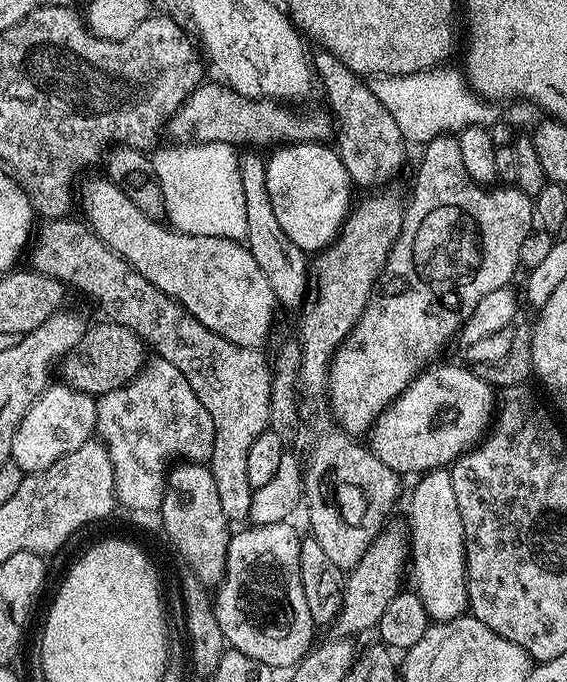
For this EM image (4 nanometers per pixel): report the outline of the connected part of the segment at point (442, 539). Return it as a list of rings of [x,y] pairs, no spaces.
[[[433,468],[417,480],[408,500],[406,519],[410,529],[410,572],[416,575],[414,591],[428,611],[429,621],[453,620],[465,615],[469,607],[464,527],[462,514],[458,514],[458,498],[454,498],[452,473],[448,468]]]

